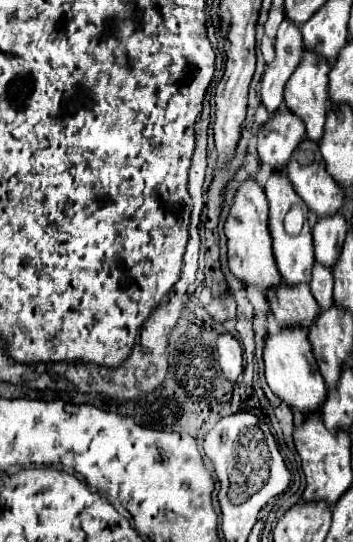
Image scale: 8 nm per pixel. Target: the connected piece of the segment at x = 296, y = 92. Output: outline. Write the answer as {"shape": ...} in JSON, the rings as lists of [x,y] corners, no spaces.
{"shape":[[[302,57],[298,69],[292,73],[292,77],[286,83],[284,89],[284,101],[286,107],[300,119],[304,121],[306,127],[306,139],[320,143],[322,135],[324,135],[324,123],[326,123],[326,115],[328,115],[328,73],[330,73],[330,65],[322,65],[322,61],[310,61],[310,57]]]}

